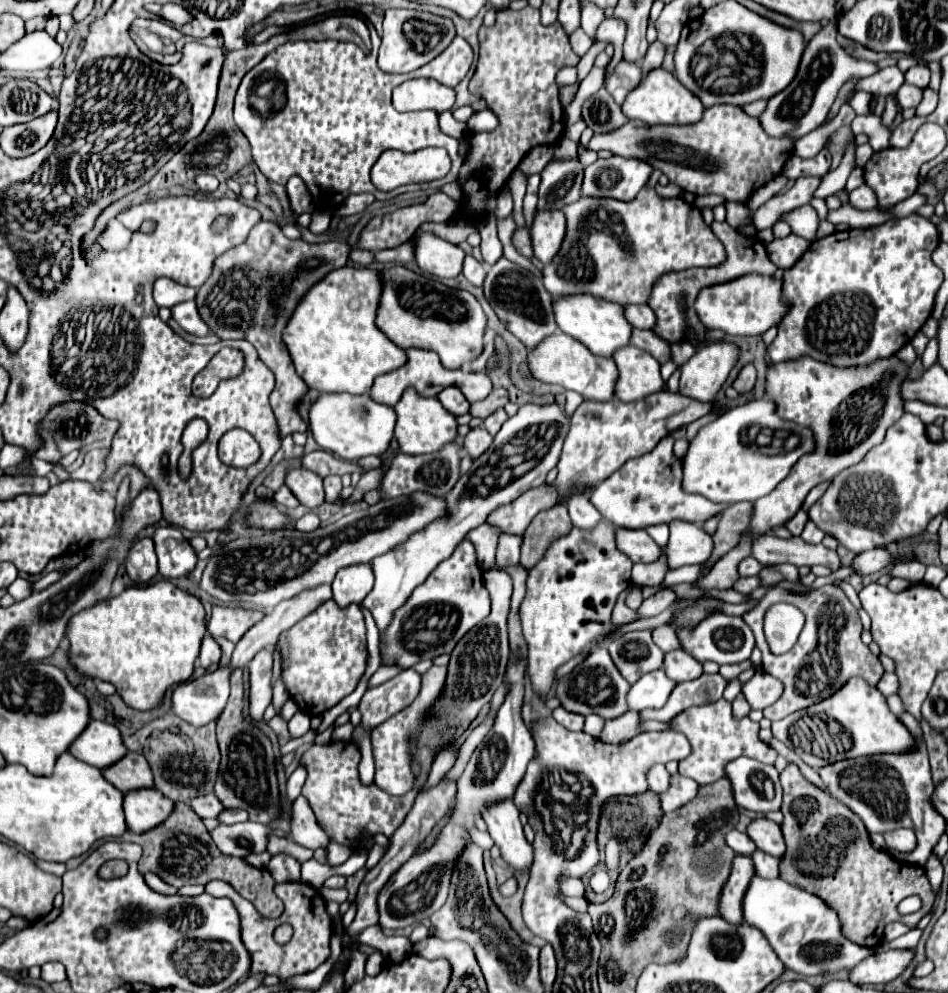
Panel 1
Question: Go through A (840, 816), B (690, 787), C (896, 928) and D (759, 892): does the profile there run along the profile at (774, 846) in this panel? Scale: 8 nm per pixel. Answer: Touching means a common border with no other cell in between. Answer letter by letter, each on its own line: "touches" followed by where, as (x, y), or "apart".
A: touches (783, 840)
B: apart
C: apart
D: apart

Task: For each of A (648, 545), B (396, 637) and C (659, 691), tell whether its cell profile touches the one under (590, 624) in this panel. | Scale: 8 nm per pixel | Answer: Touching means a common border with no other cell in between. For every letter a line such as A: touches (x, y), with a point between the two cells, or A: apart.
A: touches (622, 550)
B: apart
C: apart

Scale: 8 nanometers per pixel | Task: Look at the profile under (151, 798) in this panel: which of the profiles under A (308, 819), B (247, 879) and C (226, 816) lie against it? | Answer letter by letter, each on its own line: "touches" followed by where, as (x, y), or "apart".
A: apart
B: touches (155, 825)
C: apart

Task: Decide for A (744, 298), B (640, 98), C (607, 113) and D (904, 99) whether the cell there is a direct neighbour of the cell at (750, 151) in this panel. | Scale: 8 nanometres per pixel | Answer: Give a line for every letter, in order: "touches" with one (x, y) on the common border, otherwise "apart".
A: apart
B: touches (667, 124)
C: touches (613, 129)
D: apart

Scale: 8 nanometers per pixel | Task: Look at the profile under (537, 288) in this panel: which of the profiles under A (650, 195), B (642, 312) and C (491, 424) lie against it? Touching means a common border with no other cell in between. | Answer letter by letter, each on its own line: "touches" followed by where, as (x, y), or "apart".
A: touches (546, 288)
B: apart
C: apart

